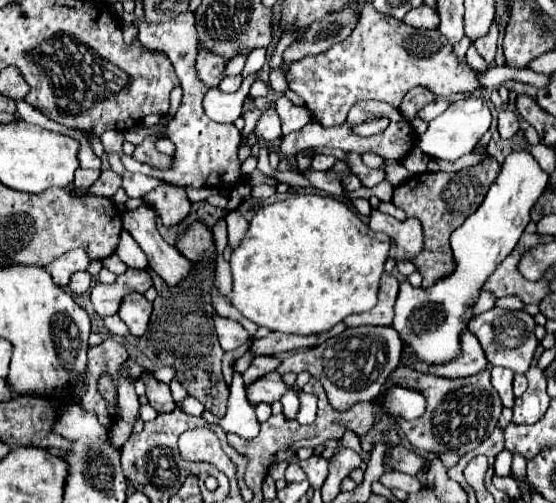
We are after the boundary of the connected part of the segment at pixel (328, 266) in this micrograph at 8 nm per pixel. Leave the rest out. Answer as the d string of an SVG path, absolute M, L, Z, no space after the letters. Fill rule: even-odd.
M297 195L255 213L241 245L231 255L233 293L231 305L247 319L273 331L327 333L353 313L375 307L383 265L391 253L391 239L375 233L355 211L329 195Z

